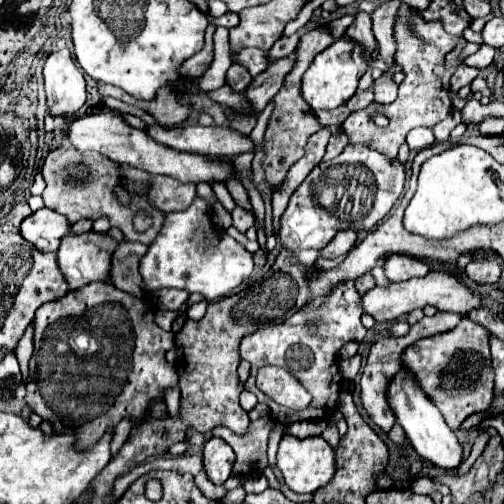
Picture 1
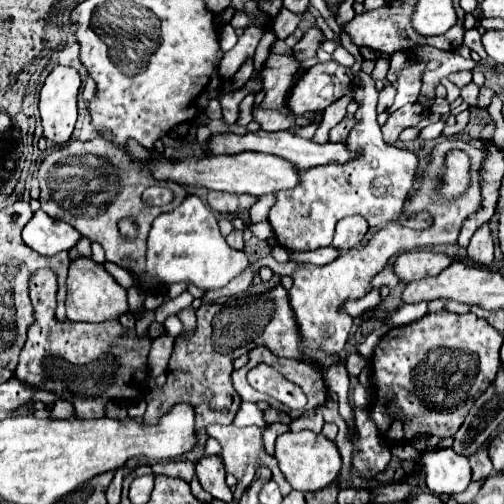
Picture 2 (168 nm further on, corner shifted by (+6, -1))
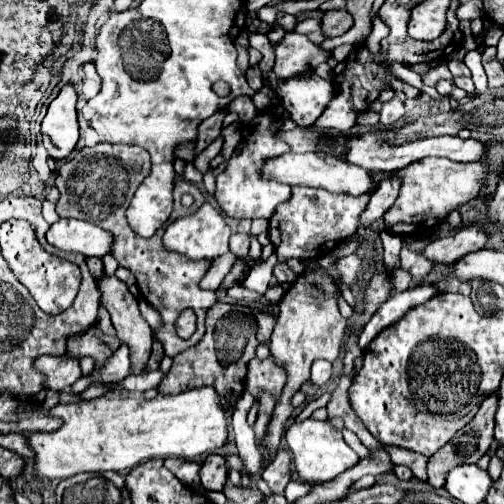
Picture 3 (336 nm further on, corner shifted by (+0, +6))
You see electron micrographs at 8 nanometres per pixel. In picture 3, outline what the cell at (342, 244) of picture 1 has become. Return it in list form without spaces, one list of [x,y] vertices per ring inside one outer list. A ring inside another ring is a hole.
[[[390,176],[390,178],[386,178],[378,184],[378,190],[370,198],[368,208],[360,216],[362,226],[370,226],[372,222],[376,222],[378,218],[384,216],[384,212],[394,204],[394,200],[398,196],[398,190],[400,190],[400,184],[402,184],[400,176]]]

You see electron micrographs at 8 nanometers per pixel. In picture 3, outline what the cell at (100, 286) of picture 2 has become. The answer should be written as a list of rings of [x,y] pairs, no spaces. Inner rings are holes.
[[[116,276],[108,278],[100,278],[98,280],[98,288],[102,292],[102,298],[100,298],[100,304],[110,312],[110,318],[112,318],[112,326],[118,334],[118,340],[122,344],[126,344],[130,348],[130,362],[132,362],[132,374],[142,374],[144,368],[146,368],[146,362],[150,358],[150,352],[152,352],[152,328],[148,326],[148,322],[140,316],[140,310],[138,310],[138,302],[136,298],[128,292],[128,286],[124,282],[120,282]]]

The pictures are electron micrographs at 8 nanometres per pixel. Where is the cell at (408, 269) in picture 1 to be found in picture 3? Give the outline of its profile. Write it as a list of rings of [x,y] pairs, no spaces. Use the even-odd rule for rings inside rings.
[[[468,224],[450,236],[440,236],[432,240],[422,254],[434,264],[454,264],[454,260],[460,260],[470,252],[482,250],[486,242],[488,242],[486,228],[482,224]]]

